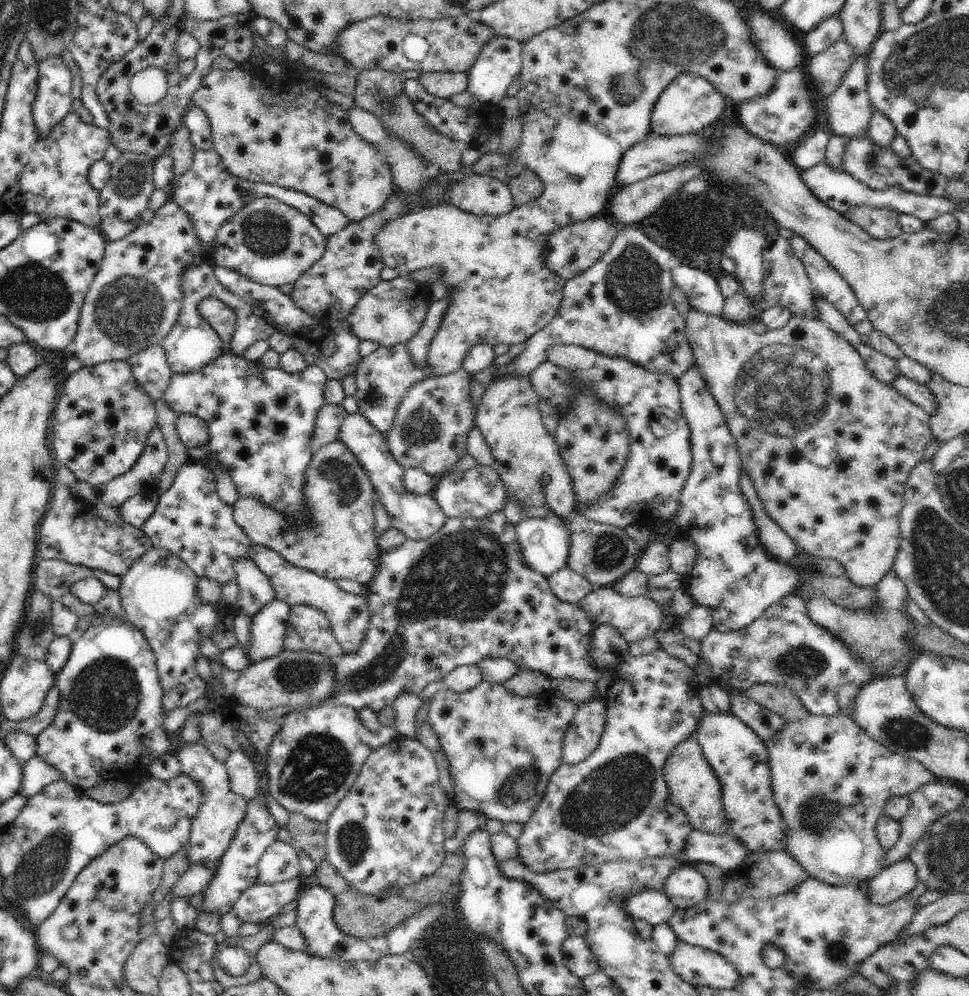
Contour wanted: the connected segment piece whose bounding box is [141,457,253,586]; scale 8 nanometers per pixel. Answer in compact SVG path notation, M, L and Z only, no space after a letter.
M189 457L178 470L172 486L161 494L154 514L141 529L154 548L166 549L178 556L199 579L210 578L226 586L236 578L234 564L247 557L253 544L236 524L232 506L218 496L214 482L210 468Z

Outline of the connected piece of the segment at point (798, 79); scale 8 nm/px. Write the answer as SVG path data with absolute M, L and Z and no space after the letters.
M805 64L782 72L770 94L740 104L737 114L743 128L756 138L776 147L798 143L812 131L810 126L814 124L816 118L815 100L810 94L810 84Z

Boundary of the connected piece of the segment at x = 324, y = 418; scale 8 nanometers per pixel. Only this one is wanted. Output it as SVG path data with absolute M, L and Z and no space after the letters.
M328 403L322 405L316 416L310 448L316 452L323 446L334 442L337 439L338 430L340 430L342 422L348 415L342 405L334 406Z

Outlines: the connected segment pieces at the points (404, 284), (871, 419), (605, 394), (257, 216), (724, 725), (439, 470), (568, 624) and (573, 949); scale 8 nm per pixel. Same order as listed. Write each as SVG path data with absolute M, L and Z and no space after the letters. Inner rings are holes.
M400 275L389 281L381 280L378 286L358 300L352 314L348 316L350 332L362 341L372 340L385 347L404 344L410 338L414 338L422 328L428 309L426 307L428 294L428 288L411 281L408 275Z
M690 308L685 319L686 340L692 348L695 365L700 368L700 372L702 372L702 376L710 388L710 394L713 394L714 400L718 402L722 416L724 416L730 429L730 434L736 441L738 456L742 461L741 472L746 472L752 478L754 490L764 504L768 516L780 525L780 528L797 544L799 550L822 558L836 559L844 566L846 578L852 584L856 584L860 588L875 587L884 578L884 575L893 568L896 554L898 554L900 517L902 508L904 508L905 488L912 469L922 460L922 456L926 456L924 449L932 439L931 416L923 408L910 402L910 399L898 394L898 390L893 385L878 382L866 368L864 359L855 349L855 346L846 342L834 330L830 330L820 318L791 316L782 328L766 331L762 334L757 334L744 324L726 320L722 315L704 314L696 308ZM818 440L834 440L834 446L828 446L828 448L830 450L834 448L834 454L838 454L838 456L818 454ZM816 458L832 458L832 462L828 466L818 466L812 462Z
M554 344L552 348L548 348L546 358L552 364L556 364L558 368L566 370L574 378L578 388L590 390L600 402L604 402L606 406L614 408L618 414L624 416L626 428L630 432L630 438L628 438L628 442L630 442L628 464L622 470L622 476L618 478L616 486L606 496L602 496L598 502L594 502L590 506L582 504L574 512L588 518L588 520L614 525L623 529L630 526L630 524L640 525L646 522L652 524L656 520L671 523L680 508L681 490L684 488L684 483L688 480L692 468L690 428L688 428L688 421L684 418L684 412L682 412L679 380L674 380L670 376L670 372L666 372L666 374L648 372L640 364L634 364L626 358L604 356L604 354L586 350L583 346L578 345L564 344L560 346L560 344Z
M262 197L220 226L212 251L215 267L234 270L258 284L280 287L296 282L322 258L326 247L326 236L305 214L277 198Z
M705 713L704 718L700 720L696 730L694 732L697 741L700 743L700 748L702 748L702 754L704 754L704 758L706 758L706 762L710 764L710 768L714 770L716 773L716 778L720 780L720 784L722 784L722 806L724 806L724 814L726 818L728 818L728 822L730 822L729 832L732 836L736 836L744 846L748 849L748 852L768 852L768 850L778 850L780 848L784 848L786 846L786 824L784 824L784 818L782 818L782 812L778 806L776 806L776 801L774 800L773 791L770 789L772 784L772 774L770 770L769 764L769 754L767 750L767 746L765 742L750 728L746 726L740 718L736 715L730 714L708 714Z
M460 368L447 375L430 376L408 388L385 436L395 462L405 469L420 468L437 479L454 471L454 465L466 453L468 432L475 426L477 410L470 400L471 376Z
M504 511L492 514L490 518L461 519L450 517L444 526L435 532L430 538L421 540L420 542L406 539L404 544L383 552L380 555L378 570L374 580L367 586L365 598L369 606L370 622L368 630L366 630L366 638L362 640L362 646L356 652L342 652L340 660L334 664L334 678L336 678L336 690L330 698L324 700L324 704L332 706L349 706L360 712L364 708L370 708L374 714L380 712L386 706L392 705L397 696L410 692L419 695L422 690L430 684L438 680L443 681L450 672L455 668L464 665L477 664L485 658L506 658L512 660L516 666L521 669L538 671L546 674L550 679L564 680L564 678L574 678L580 682L598 682L602 676L602 670L596 666L592 654L590 654L590 642L592 642L592 634L594 626L592 620L586 616L586 612L577 606L577 603L570 604L558 600L548 584L548 579L542 574L538 574L527 566L524 555L521 551L520 543L516 538L516 527L510 524L504 516Z
M570 936L562 945L563 960L570 972L578 978L585 979L600 971L598 960L588 948L585 936Z

